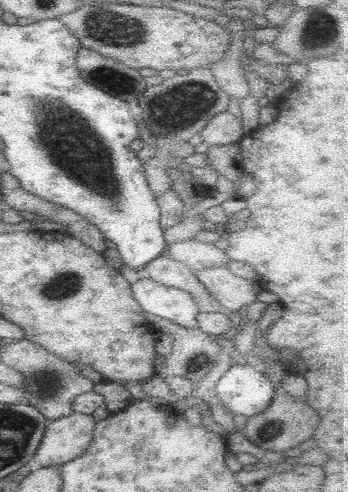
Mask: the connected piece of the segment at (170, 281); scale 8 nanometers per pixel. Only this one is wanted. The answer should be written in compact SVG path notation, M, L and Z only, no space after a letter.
M159 255L157 258L153 258L143 266L142 275L155 280L157 284L189 292L195 298L199 312L217 312L224 308L221 304L217 304L217 300L213 300L209 296L209 292L189 272L185 263L173 260L171 257L166 258Z

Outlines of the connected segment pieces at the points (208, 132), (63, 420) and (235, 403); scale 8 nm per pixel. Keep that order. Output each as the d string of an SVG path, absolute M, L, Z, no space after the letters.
M219 111L200 130L202 148L211 146L223 146L235 143L245 134L241 130L241 120L228 111Z
M79 413L50 420L32 465L53 467L78 458L91 443L95 427L93 416Z
M231 365L214 385L219 402L233 414L246 417L263 412L273 398L273 381L263 375L263 368Z

